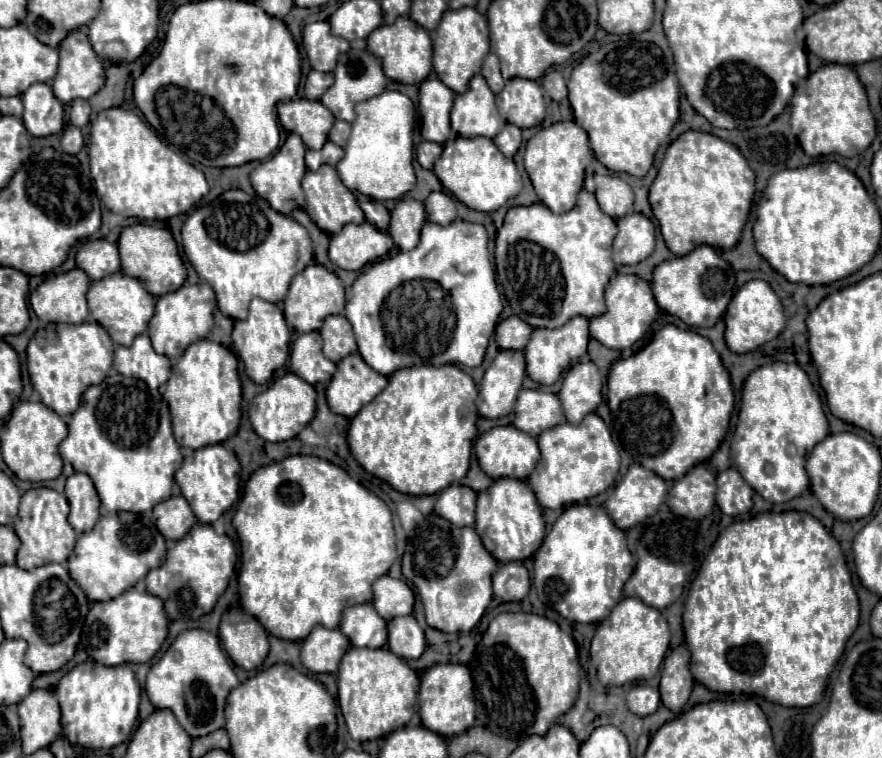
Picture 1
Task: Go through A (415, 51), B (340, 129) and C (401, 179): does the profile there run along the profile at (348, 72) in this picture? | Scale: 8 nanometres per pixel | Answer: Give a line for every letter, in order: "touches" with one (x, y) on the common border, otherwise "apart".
A: touches (380, 61)
B: touches (343, 120)
C: touches (363, 101)

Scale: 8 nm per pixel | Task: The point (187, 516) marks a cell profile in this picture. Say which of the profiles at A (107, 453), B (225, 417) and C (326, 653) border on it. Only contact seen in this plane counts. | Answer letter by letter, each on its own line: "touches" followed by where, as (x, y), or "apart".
A: touches (162, 499)
B: apart
C: apart

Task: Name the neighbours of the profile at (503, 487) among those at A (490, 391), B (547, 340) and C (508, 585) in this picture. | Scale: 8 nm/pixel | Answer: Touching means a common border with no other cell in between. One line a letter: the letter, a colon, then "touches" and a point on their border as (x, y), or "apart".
A: apart
B: apart
C: touches (513, 561)

